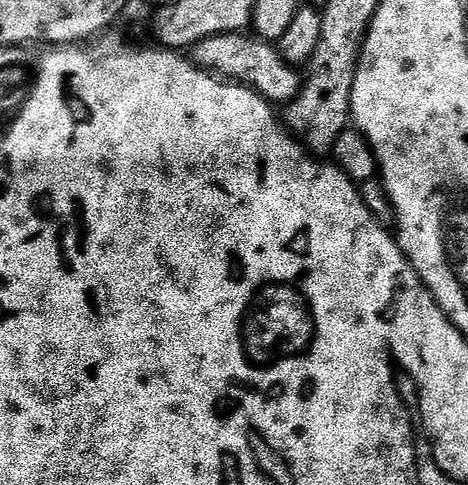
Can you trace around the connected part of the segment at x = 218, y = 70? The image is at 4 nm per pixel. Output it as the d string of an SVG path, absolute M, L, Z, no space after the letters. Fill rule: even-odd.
M227 32L206 38L191 49L190 56L200 69L225 81L253 88L262 99L273 106L289 104L300 92L301 73L296 73L299 71L280 57L279 47L275 43L253 38L244 32Z

